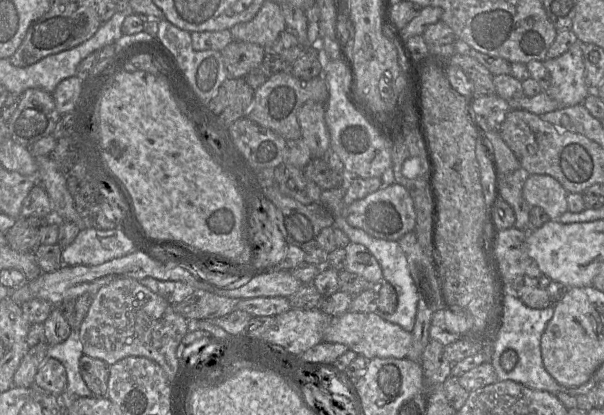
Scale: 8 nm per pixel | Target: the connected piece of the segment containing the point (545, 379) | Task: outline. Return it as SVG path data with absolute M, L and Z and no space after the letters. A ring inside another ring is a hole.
M508 292L505 296L503 324L490 347L490 363L495 369L498 381L511 380L527 388L547 391L554 395L563 389L546 371L541 355L541 337L553 314L554 305L544 309L529 308L512 292ZM509 349L517 353L518 361L513 370L507 372L503 369L500 358L503 352Z

